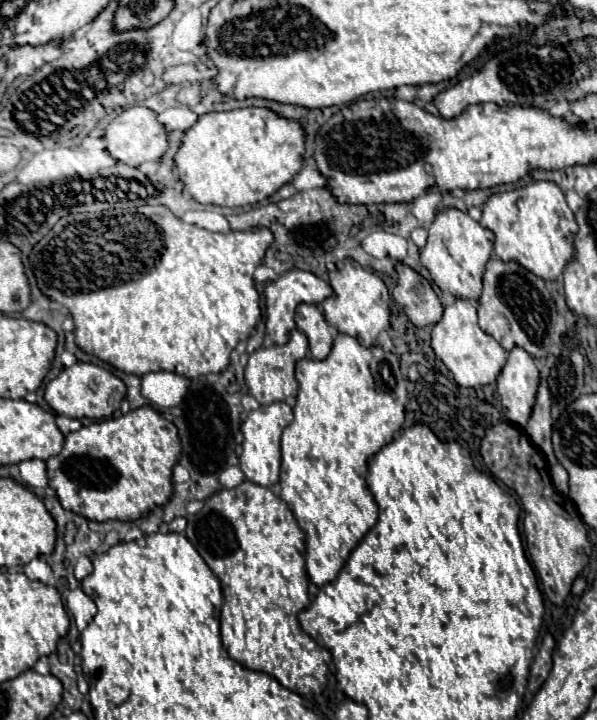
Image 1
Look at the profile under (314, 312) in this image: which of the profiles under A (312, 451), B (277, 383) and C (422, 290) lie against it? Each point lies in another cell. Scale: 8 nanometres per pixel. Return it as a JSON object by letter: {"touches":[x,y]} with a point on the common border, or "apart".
{"A":{"touches":[328,350]},"B":{"touches":[305,337]},"C":"apart"}

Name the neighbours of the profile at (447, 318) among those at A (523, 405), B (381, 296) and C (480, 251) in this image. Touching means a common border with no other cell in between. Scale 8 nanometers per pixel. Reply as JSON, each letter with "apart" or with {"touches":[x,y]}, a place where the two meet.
{"A":{"touches":[501,368]},"B":"apart","C":{"touches":[466,298]}}

